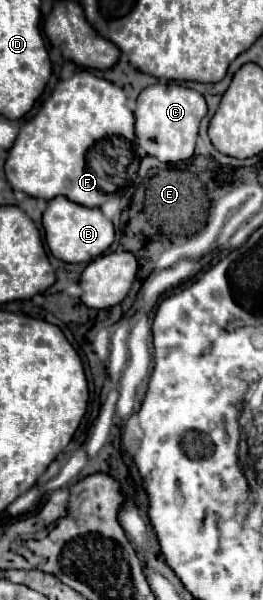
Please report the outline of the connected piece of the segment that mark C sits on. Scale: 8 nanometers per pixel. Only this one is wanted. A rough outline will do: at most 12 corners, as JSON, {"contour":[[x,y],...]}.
{"contour":[[159,82],[137,98],[137,146],[159,162],[195,152],[205,98]]}

